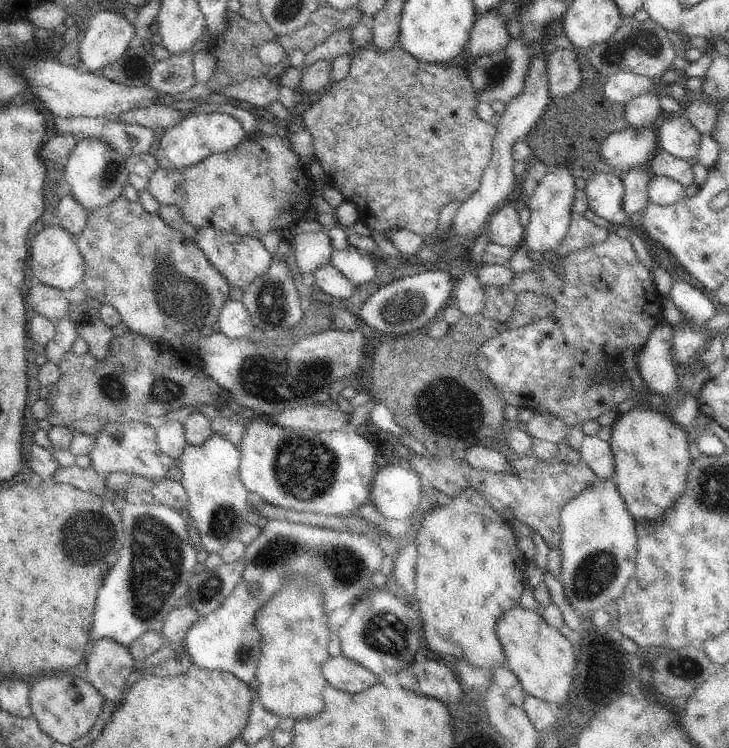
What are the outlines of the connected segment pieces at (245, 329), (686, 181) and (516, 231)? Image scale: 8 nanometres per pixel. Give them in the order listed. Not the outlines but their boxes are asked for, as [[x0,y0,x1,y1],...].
[[217,298,255,338],[647,149,694,188],[484,204,525,249]]

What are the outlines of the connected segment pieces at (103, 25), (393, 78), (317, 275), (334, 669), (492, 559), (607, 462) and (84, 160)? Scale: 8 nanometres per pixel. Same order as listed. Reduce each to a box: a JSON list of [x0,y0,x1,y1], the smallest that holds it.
[[79,7,135,73],[298,45,497,239],[307,262,358,300],[321,654,379,694],[412,489,528,670],[579,435,615,480],[64,138,128,212]]

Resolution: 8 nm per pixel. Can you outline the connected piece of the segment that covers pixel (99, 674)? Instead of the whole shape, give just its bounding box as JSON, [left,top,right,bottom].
[85,637,135,706]

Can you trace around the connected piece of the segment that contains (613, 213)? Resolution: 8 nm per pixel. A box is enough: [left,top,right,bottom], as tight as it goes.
[586,173,629,228]

